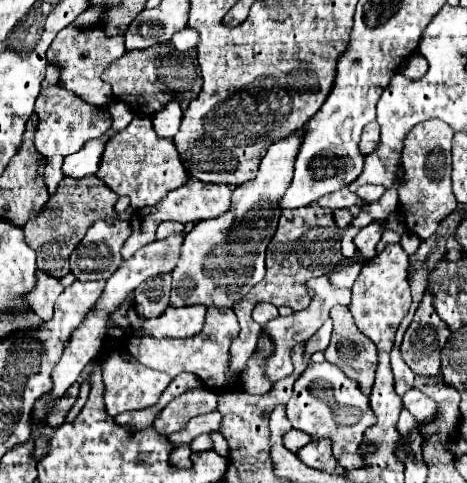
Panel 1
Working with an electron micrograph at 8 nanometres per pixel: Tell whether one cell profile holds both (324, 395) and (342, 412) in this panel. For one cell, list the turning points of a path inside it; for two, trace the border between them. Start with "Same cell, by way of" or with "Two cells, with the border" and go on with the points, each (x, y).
Same cell, by way of (333, 405)

